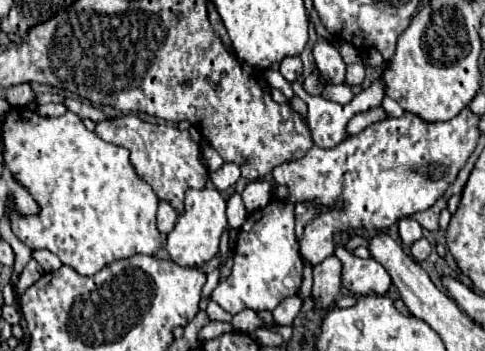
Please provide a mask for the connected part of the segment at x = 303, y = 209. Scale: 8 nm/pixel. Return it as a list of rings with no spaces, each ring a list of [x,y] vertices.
[[[297,203],[295,205],[295,217],[297,217],[297,223],[295,223],[295,233],[297,237],[303,235],[303,227],[315,219],[315,215],[321,215],[325,211],[325,207],[319,207],[317,203]]]

